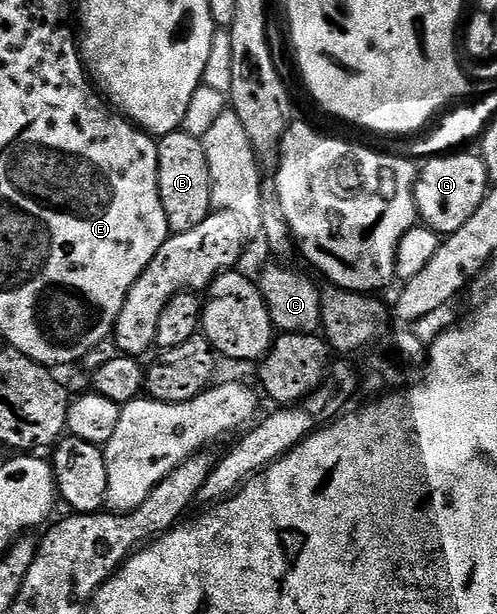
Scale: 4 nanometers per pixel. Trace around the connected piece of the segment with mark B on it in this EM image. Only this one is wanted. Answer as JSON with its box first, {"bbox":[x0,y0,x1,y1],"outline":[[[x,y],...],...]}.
{"bbox":[158,130,212,233],"outline":[[[173,130],[170,134],[161,135],[158,143],[158,183],[160,184],[160,204],[164,204],[164,216],[168,216],[168,224],[173,233],[188,232],[188,228],[196,228],[212,212],[212,180],[208,172],[208,156],[204,156],[202,139],[188,136],[182,130]]]}

